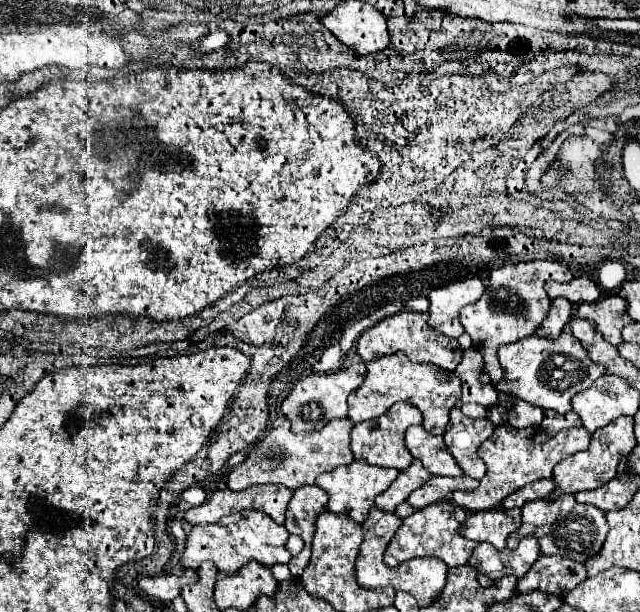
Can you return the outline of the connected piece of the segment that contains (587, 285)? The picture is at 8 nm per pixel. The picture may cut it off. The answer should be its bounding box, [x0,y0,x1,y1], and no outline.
[546,276,600,304]

